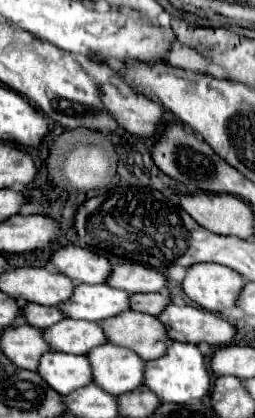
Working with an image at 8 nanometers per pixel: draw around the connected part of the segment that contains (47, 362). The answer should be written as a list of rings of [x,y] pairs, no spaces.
[[[46,352],[40,358],[38,374],[58,394],[68,394],[92,382],[92,372],[86,356],[64,354],[64,352]]]

